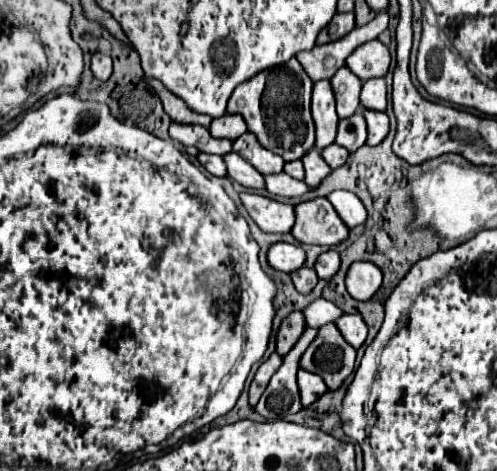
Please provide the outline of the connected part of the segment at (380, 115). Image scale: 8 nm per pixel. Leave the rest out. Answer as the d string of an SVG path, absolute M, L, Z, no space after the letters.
M363 110L363 116L365 116L367 128L369 128L367 144L377 146L389 132L389 118L385 112L379 112L379 110Z

